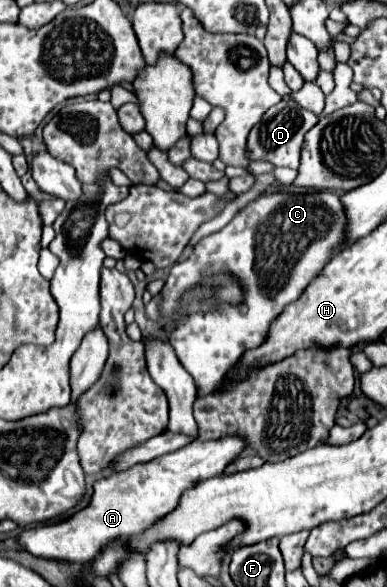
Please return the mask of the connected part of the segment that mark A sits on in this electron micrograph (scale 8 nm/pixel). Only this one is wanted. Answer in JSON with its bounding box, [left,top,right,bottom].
[19,435,247,565]

